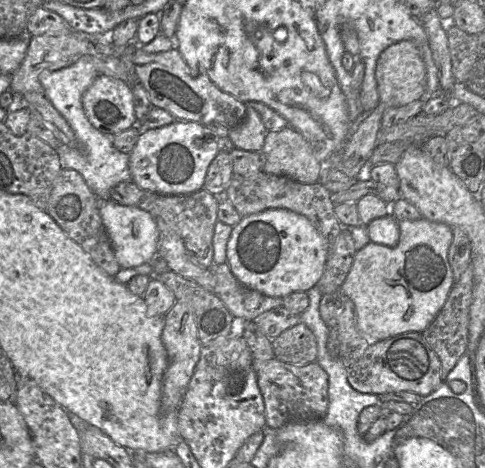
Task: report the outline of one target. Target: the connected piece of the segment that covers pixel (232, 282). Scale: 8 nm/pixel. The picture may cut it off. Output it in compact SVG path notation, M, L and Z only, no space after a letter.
M228 263L212 265L209 269L215 278L213 293L236 320L254 321L260 314L283 305L282 298L270 297L242 285Z

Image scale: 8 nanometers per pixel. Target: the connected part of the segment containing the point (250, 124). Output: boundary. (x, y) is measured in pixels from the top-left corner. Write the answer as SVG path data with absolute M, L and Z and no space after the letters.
M247 107L245 119L237 126L229 128L231 146L250 152L261 152L268 133L261 116L252 107Z

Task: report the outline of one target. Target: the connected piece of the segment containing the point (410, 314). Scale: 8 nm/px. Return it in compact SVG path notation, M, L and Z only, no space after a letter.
M426 218L403 220L398 223L398 245L390 248L370 241L356 251L351 269L338 290L354 303L358 331L371 341L382 341L409 332L422 333L436 318L455 284L448 261L453 228Z

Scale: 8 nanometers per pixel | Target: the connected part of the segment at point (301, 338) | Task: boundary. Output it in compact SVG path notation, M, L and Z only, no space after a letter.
M299 323L271 339L275 358L294 365L316 362L318 347L313 332Z

